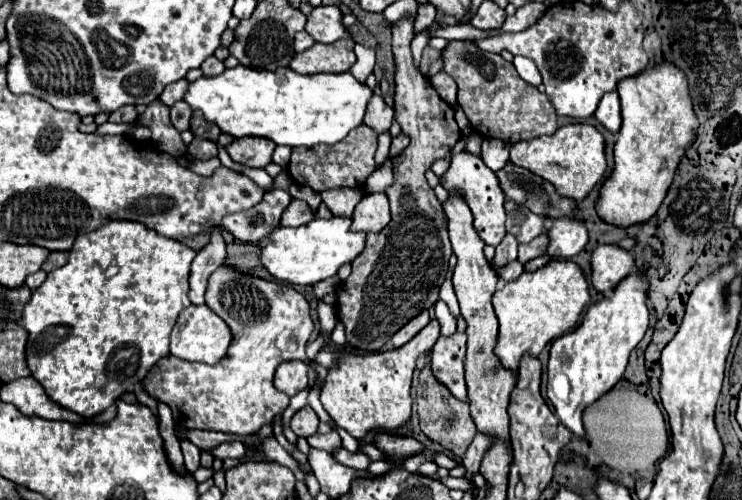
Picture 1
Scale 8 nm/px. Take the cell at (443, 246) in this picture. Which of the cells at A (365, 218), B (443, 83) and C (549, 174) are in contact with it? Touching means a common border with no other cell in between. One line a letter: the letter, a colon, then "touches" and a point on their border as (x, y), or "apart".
A: touches (390, 215)
B: touches (439, 94)
C: apart

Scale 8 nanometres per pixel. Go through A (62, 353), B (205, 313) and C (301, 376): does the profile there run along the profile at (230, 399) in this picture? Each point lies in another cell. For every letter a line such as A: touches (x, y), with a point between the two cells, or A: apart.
A: touches (154, 365)
B: touches (228, 347)
C: touches (279, 365)

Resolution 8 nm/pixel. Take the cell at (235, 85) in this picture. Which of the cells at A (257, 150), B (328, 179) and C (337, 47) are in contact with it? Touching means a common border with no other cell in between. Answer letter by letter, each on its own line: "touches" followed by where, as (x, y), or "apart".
A: touches (258, 136)
B: touches (325, 144)
C: touches (317, 72)

